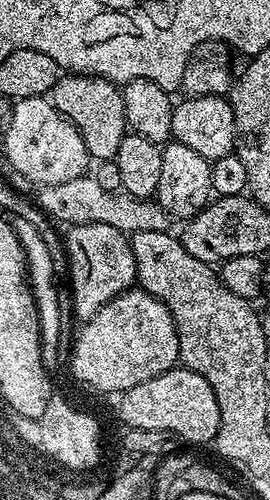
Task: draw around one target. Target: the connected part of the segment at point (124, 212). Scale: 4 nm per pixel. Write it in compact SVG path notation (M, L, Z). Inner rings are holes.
M85 173L74 177L74 181L58 181L58 185L46 185L35 192L35 202L40 211L55 221L64 223L68 227L77 227L87 223L101 223L102 225L114 225L114 229L123 231L129 236L134 233L146 233L147 231L168 231L170 217L155 198L139 199L128 195L123 189L107 191L98 185L98 181L91 174Z

